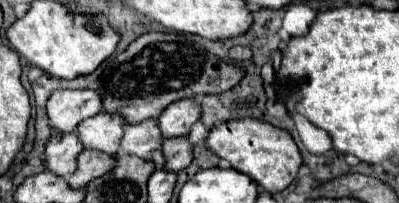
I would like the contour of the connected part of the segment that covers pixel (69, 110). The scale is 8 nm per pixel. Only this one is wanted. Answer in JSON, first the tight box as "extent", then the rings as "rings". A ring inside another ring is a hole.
{"extent":[47,90,101,132],"rings":[[[55,90],[47,102],[49,126],[57,132],[73,132],[85,118],[101,112],[101,96],[95,90]]]}

